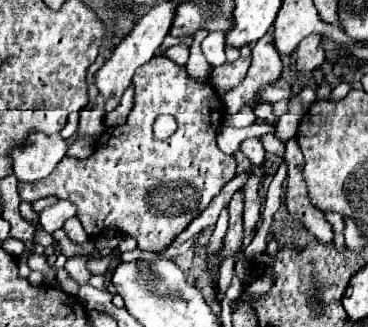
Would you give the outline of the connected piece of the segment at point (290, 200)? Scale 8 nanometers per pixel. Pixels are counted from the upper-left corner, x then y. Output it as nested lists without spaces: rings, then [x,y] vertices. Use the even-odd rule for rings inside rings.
[[[290,139],[286,143],[286,155],[284,155],[286,163],[288,163],[288,185],[286,185],[286,193],[284,193],[284,205],[288,209],[288,213],[298,219],[300,223],[304,223],[304,227],[320,241],[330,243],[332,241],[332,225],[324,219],[324,213],[318,211],[318,207],[314,207],[306,195],[306,183],[302,183],[302,163],[304,163],[304,155],[298,147],[296,139]]]

